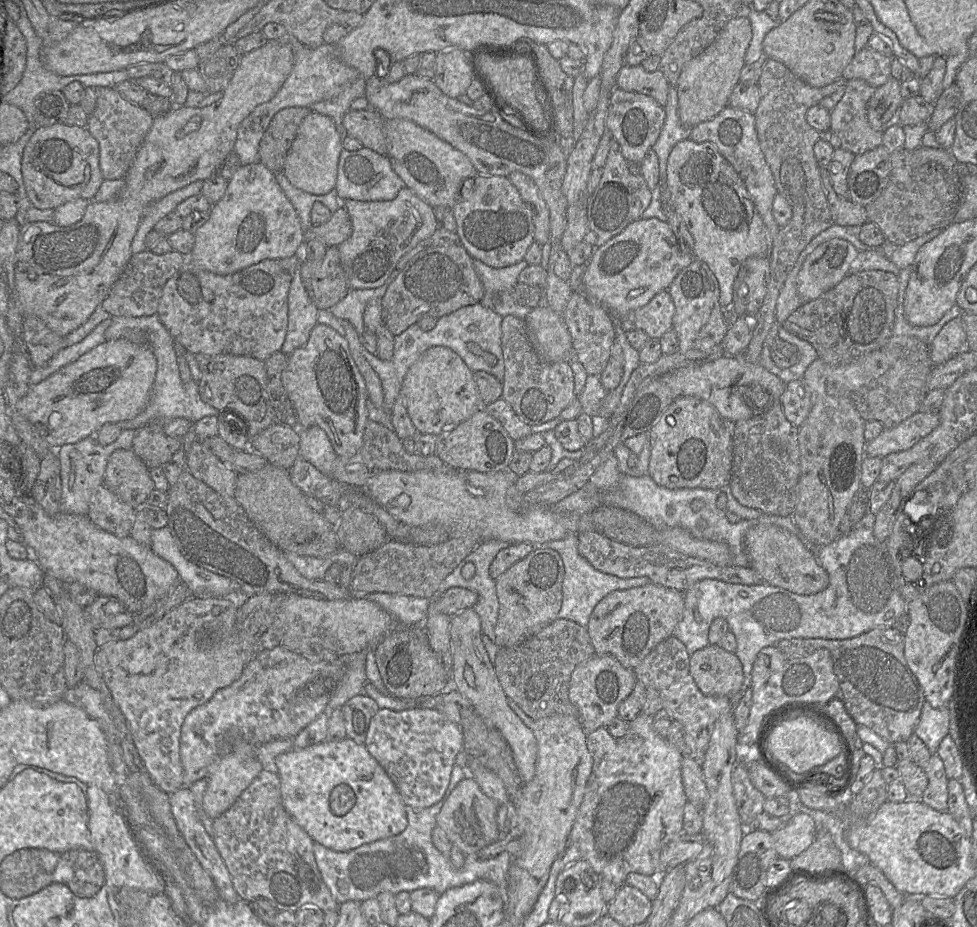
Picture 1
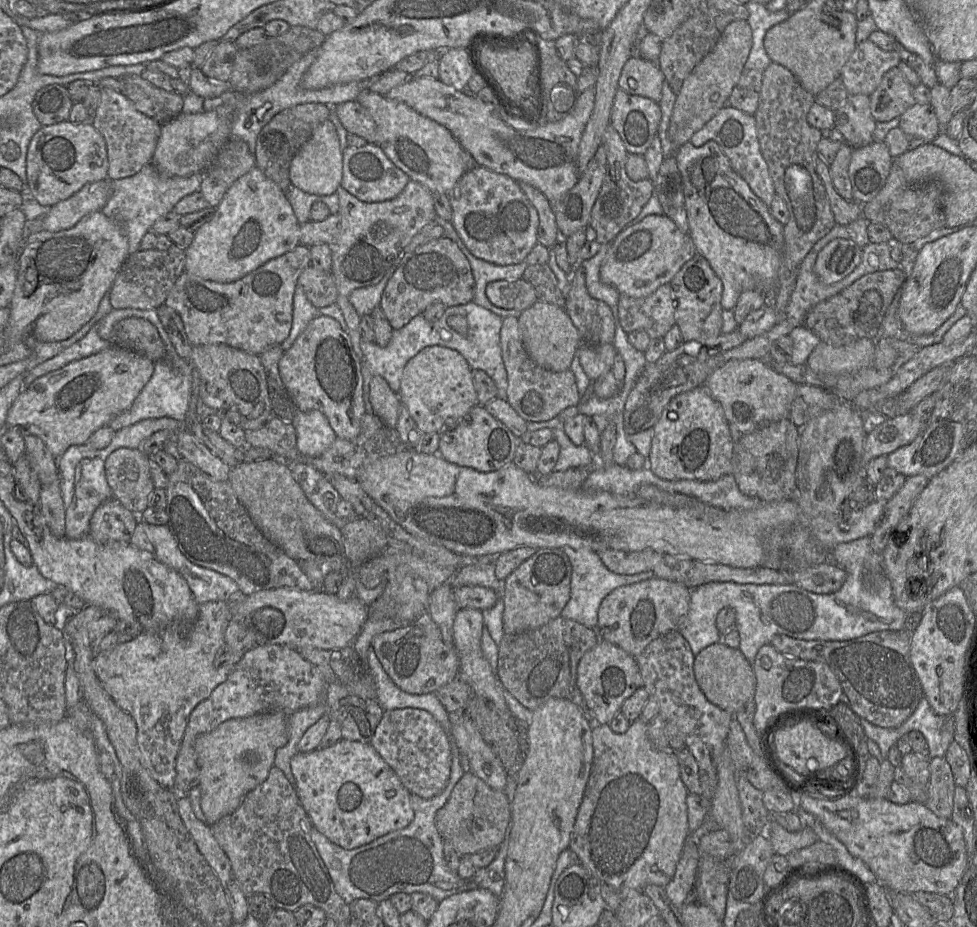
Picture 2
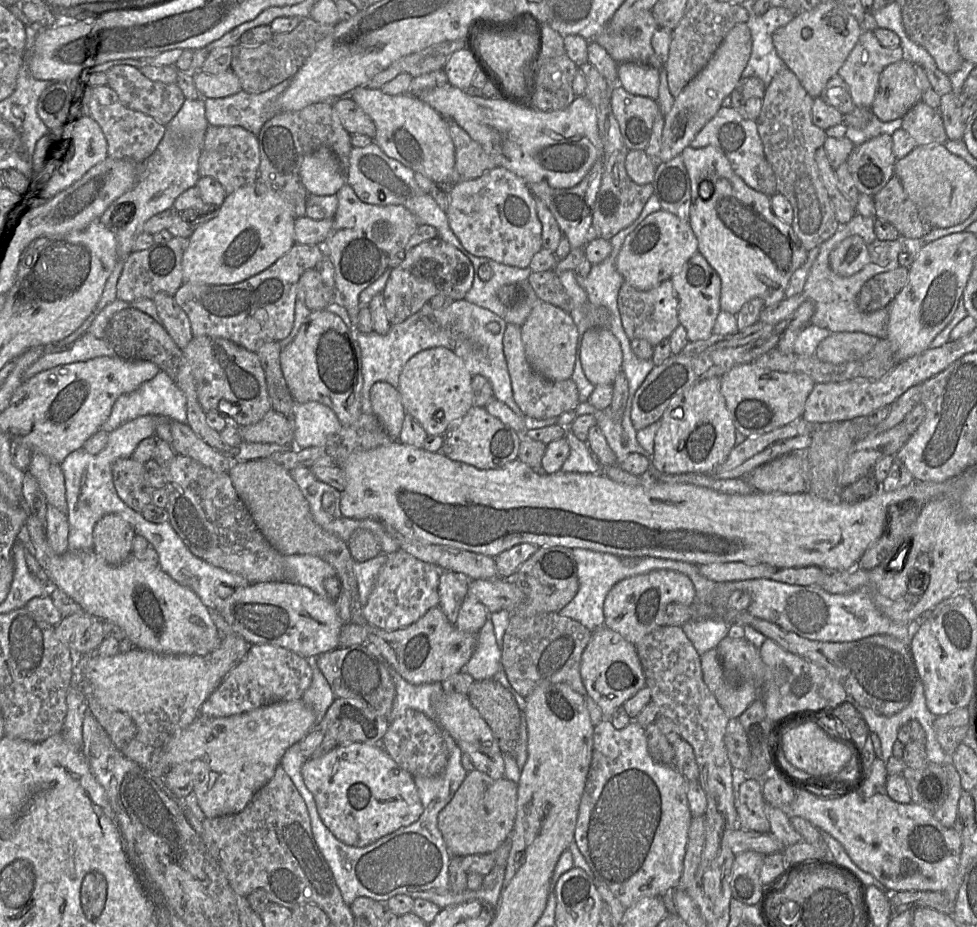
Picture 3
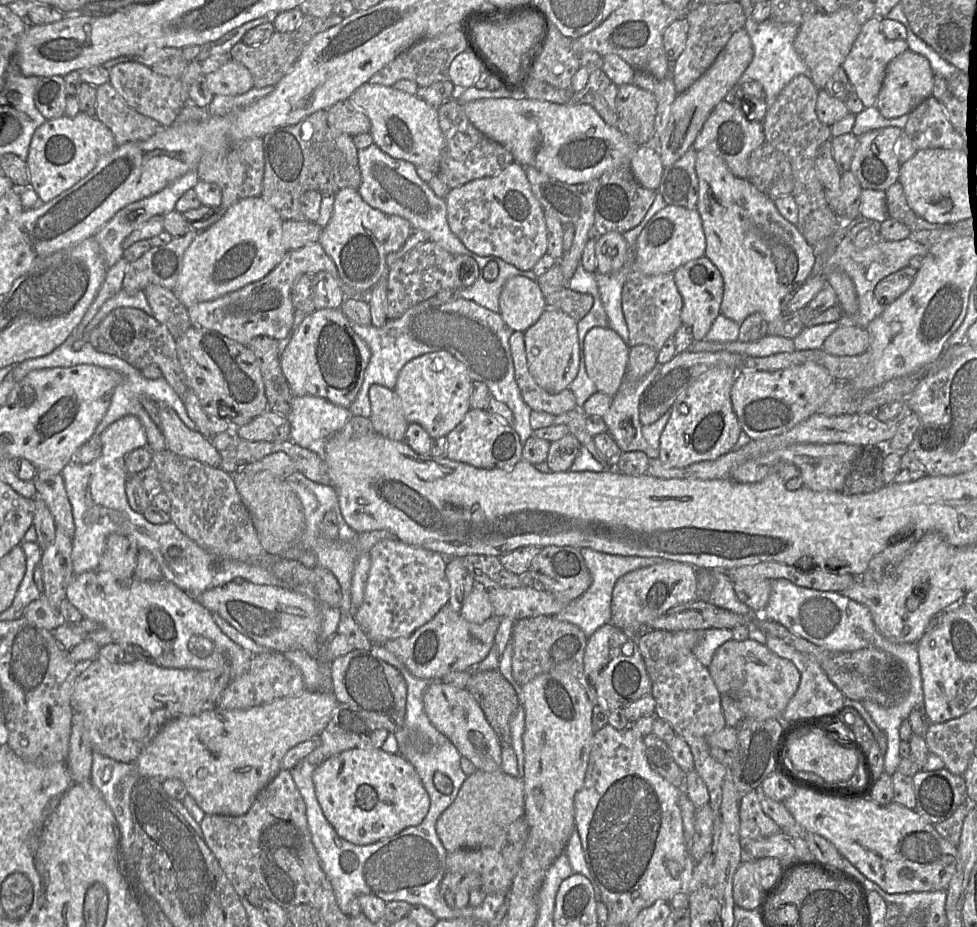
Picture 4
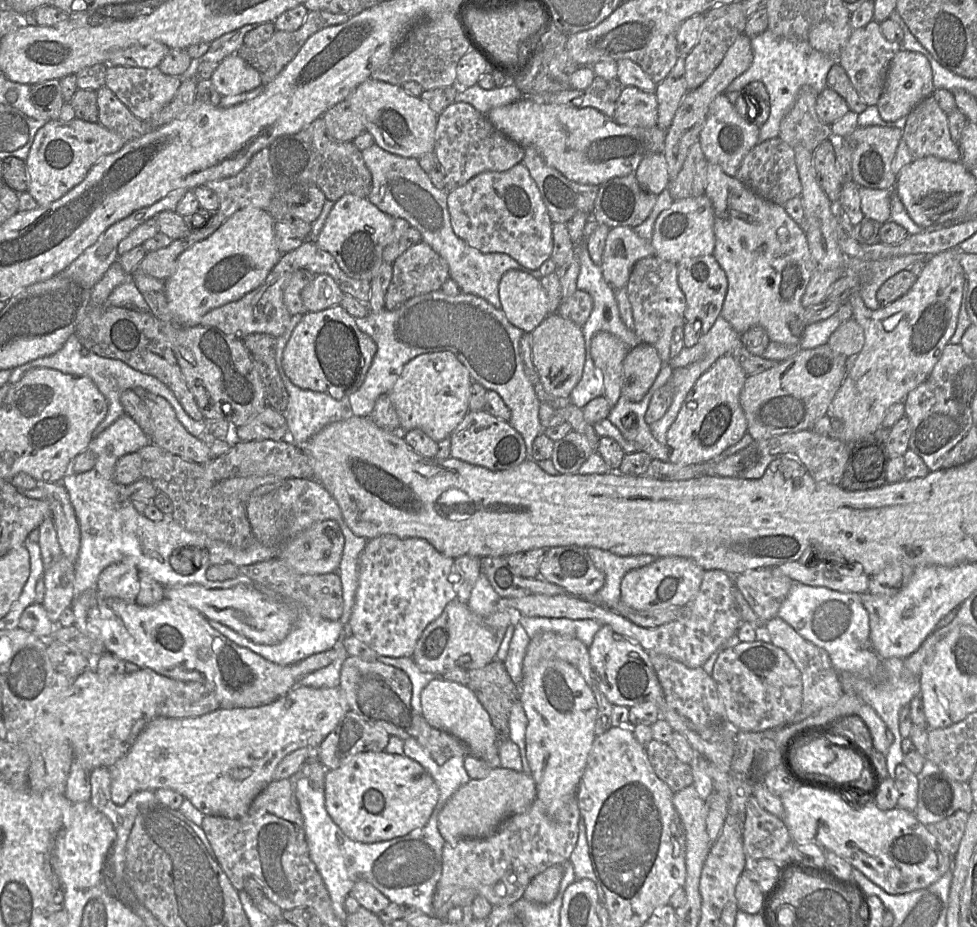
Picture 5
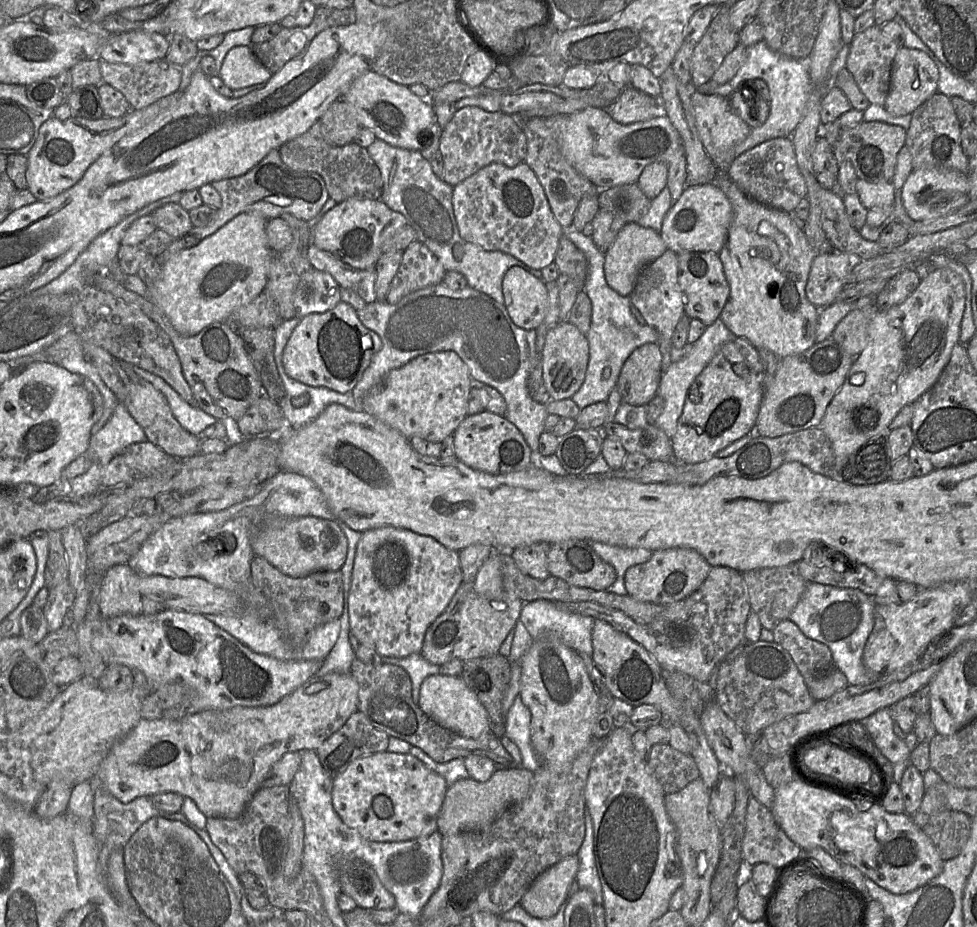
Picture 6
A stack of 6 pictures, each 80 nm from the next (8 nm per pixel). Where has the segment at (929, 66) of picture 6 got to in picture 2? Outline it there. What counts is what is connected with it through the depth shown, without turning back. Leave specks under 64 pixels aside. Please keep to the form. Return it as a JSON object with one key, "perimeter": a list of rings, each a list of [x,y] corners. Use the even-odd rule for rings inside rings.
{"perimeter":[[[898,67],[887,71],[870,95],[870,111],[876,122],[889,122],[900,117],[915,103],[913,86]]]}

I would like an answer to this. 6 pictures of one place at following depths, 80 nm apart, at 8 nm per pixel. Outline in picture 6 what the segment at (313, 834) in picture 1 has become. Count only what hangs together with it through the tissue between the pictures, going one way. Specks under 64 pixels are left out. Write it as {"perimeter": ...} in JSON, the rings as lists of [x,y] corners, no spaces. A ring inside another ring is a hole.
{"perimeter":[[[378,752],[354,760],[347,769],[333,778],[332,804],[341,820],[350,828],[356,830],[364,838],[376,842],[399,842],[426,837],[438,829],[437,816],[445,798],[448,785],[438,773],[429,769],[422,761],[410,753]]]}

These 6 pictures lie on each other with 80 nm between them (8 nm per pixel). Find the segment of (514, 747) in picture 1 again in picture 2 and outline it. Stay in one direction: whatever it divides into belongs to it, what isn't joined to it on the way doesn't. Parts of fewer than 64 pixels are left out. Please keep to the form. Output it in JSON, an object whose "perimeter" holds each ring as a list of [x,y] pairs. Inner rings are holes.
{"perimeter":[[[462,608],[458,610],[453,627],[453,644],[457,650],[460,663],[457,677],[470,687],[473,695],[488,700],[499,709],[508,709],[504,687],[497,674],[492,671],[482,651],[481,638],[483,628],[484,620],[481,610],[473,608]]]}

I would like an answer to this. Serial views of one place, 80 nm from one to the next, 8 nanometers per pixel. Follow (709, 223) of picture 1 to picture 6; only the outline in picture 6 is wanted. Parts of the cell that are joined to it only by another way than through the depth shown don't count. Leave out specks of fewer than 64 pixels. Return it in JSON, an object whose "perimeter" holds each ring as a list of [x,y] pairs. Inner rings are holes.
{"perimeter":[[[717,174],[712,183],[723,191],[732,206],[727,240],[718,254],[729,285],[729,297],[720,313],[720,319],[734,336],[747,339],[756,348],[768,349],[780,359],[804,352],[816,343],[820,313],[820,309],[807,299],[805,290],[816,252],[803,230],[793,222],[787,212],[751,199],[728,175]]]}

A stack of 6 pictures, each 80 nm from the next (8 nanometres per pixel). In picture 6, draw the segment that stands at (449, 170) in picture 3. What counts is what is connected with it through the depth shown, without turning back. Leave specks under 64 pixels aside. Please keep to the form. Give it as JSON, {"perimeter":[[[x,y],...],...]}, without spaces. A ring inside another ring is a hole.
{"perimeter":[[[373,70],[367,71],[364,74],[362,74],[360,77],[355,79],[354,82],[351,84],[350,88],[346,91],[346,93],[340,99],[345,100],[352,107],[352,112],[354,113],[359,124],[362,127],[370,129],[378,139],[381,139],[381,140],[385,141],[386,143],[388,143],[392,146],[395,146],[395,147],[399,147],[399,148],[420,151],[423,147],[423,135],[426,132],[429,132],[429,136],[426,139],[426,141],[428,141],[430,138],[430,128],[437,121],[436,114],[434,111],[434,106],[428,98],[421,98],[421,97],[417,96],[410,90],[410,88],[408,86],[393,82],[389,78],[387,78],[383,75],[377,74]]]}

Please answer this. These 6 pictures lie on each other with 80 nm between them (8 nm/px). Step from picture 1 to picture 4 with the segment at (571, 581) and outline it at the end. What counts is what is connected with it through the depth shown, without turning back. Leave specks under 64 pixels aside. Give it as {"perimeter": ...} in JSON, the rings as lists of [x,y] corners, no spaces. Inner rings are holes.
{"perimeter":[[[582,548],[579,550],[591,575],[591,585],[580,597],[569,603],[554,617],[578,626],[590,638],[598,628],[611,622],[612,593],[617,580],[631,571],[660,564],[666,561],[666,559],[659,557],[612,555],[591,548]]]}

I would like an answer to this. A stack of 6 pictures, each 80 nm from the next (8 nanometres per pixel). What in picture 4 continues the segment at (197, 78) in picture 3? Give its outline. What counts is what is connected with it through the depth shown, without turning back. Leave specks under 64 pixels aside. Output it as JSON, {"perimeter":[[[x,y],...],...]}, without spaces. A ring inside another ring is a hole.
{"perimeter":[[[231,59],[204,78],[214,96],[242,95],[253,88],[253,78],[249,70]]]}

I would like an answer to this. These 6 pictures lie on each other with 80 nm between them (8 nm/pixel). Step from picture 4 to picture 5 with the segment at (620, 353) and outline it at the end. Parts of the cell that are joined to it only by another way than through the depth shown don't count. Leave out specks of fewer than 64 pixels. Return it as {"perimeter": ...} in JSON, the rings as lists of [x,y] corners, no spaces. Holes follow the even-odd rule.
{"perimeter":[[[609,332],[596,333],[591,341],[590,353],[595,366],[601,371],[604,397],[614,407],[621,394],[623,361],[628,353],[627,346]]]}

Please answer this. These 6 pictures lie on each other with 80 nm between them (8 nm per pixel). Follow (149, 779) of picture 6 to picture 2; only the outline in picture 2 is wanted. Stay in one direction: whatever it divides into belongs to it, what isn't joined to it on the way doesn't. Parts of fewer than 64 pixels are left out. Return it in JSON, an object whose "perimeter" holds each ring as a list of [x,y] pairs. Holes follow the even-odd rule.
{"perimeter":[[[272,711],[232,718],[198,737],[195,749],[200,767],[201,807],[207,824],[236,810],[246,794],[267,778],[277,749],[288,741],[288,716]]]}

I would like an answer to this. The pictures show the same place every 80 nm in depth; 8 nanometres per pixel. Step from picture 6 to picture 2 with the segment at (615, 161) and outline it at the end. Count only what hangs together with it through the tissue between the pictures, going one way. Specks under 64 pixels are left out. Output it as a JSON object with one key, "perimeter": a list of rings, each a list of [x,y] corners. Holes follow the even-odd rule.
{"perimeter":[[[410,77],[392,88],[385,97],[404,102],[419,114],[445,126],[478,166],[525,182],[544,194],[551,203],[563,198],[578,179],[579,144],[595,102],[595,87],[580,93],[570,113],[560,121],[546,122],[544,117],[517,115],[497,100],[482,102],[438,79]]]}

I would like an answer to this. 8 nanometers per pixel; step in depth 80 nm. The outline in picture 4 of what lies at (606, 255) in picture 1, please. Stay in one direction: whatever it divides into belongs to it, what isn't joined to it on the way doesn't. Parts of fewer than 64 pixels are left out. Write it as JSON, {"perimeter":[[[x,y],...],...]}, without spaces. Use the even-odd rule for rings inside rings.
{"perimeter":[[[667,205],[659,210],[639,234],[633,249],[634,261],[645,275],[674,273],[690,260],[705,256],[706,238],[697,209]]]}

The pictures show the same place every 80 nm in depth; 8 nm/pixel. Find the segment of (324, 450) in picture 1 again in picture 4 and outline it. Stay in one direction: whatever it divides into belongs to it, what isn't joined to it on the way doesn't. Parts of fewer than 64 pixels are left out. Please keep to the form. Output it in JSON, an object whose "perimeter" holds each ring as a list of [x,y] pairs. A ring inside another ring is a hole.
{"perimeter":[[[293,396],[287,416],[290,440],[303,448],[316,448],[339,431],[351,416],[349,408],[317,396]]]}

